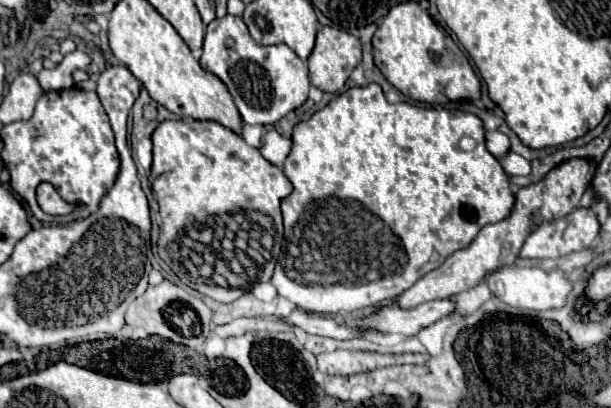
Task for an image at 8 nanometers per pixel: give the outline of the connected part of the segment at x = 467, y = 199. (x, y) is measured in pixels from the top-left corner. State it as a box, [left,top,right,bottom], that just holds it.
[271,83,515,315]

